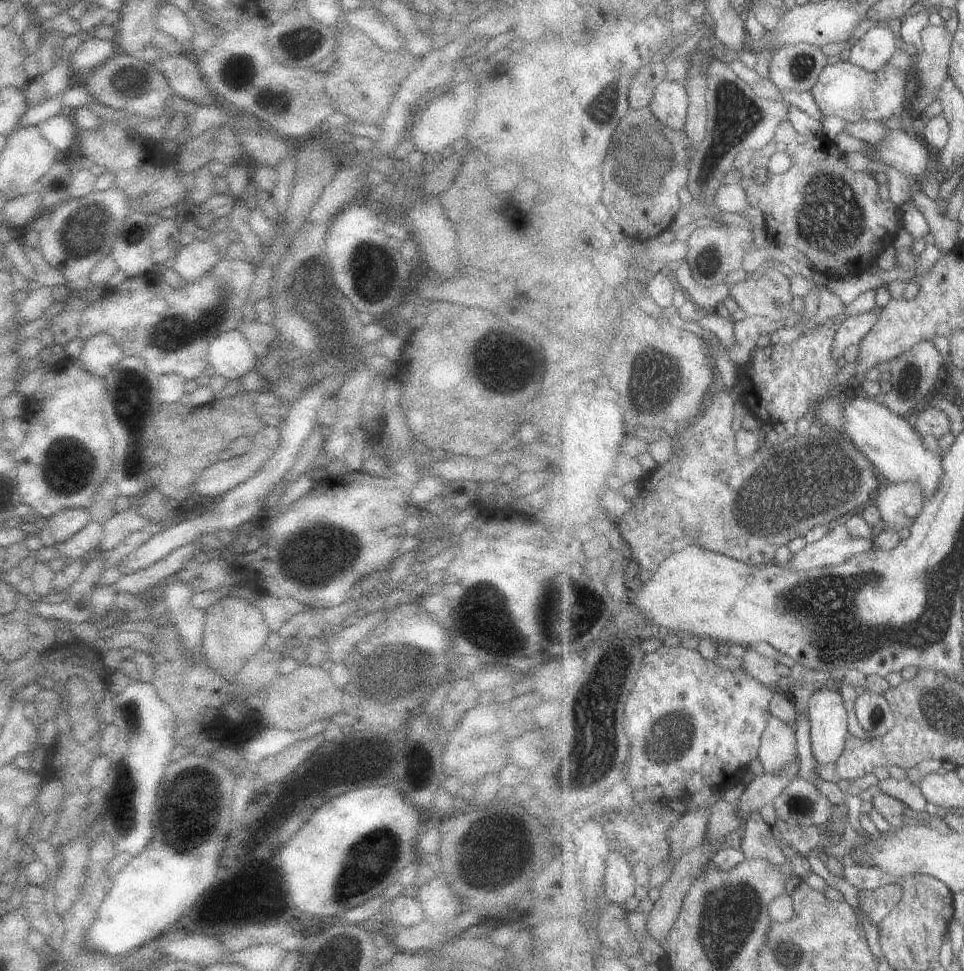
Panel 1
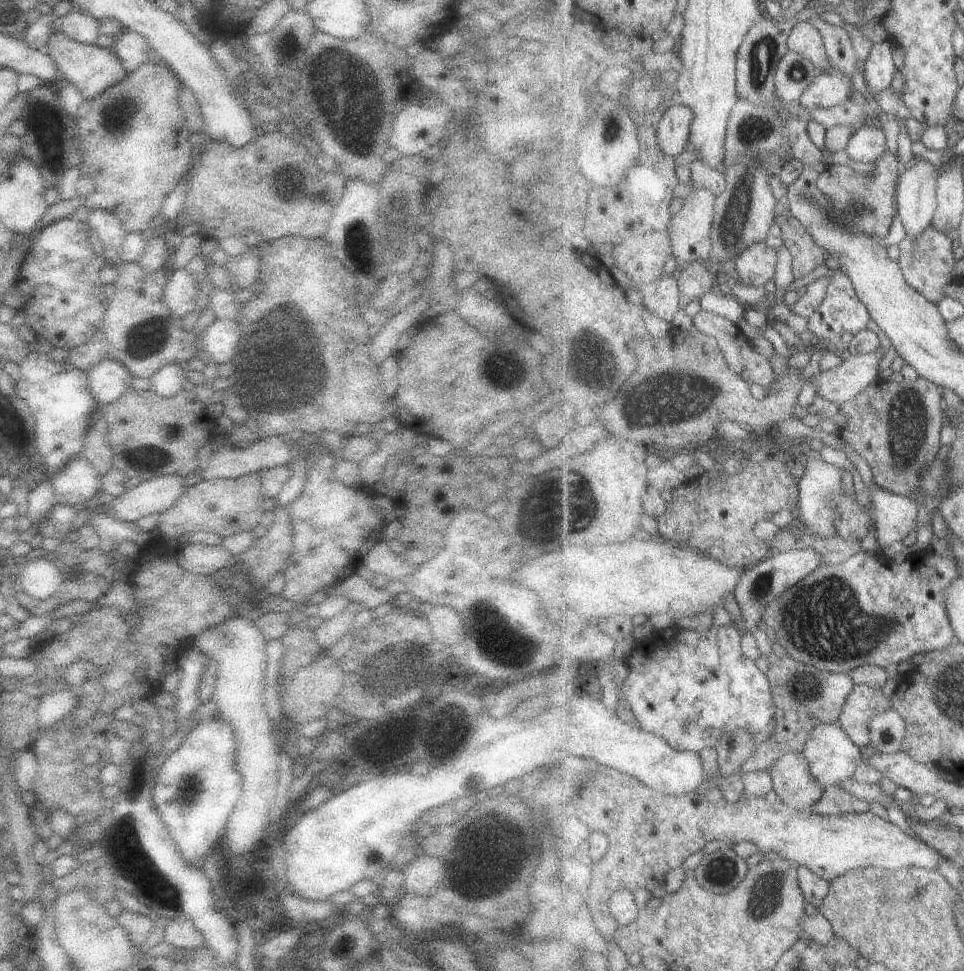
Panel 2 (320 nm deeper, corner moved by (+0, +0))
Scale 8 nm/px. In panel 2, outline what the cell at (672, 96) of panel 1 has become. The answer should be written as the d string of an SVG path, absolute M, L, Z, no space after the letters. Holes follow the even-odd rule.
M670 104L656 125L659 147L665 155L674 157L689 149L693 120L695 114L689 106Z

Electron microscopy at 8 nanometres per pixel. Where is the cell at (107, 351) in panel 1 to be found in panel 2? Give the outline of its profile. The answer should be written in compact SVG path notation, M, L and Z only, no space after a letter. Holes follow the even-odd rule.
M105 358L89 370L88 382L93 398L100 408L115 403L130 388L132 377L117 360Z

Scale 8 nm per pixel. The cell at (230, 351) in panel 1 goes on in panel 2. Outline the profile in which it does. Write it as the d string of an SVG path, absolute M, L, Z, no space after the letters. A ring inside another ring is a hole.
M213 319L205 321L203 345L207 356L216 364L225 363L233 356L233 350L239 340L239 328L236 320Z

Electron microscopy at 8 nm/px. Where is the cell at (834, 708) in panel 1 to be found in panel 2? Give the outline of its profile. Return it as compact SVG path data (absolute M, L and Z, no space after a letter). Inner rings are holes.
M824 723L815 728L802 754L809 760L811 776L817 780L817 784L821 784L824 788L838 786L841 782L851 779L863 763L861 748L849 738L849 734L839 723Z

